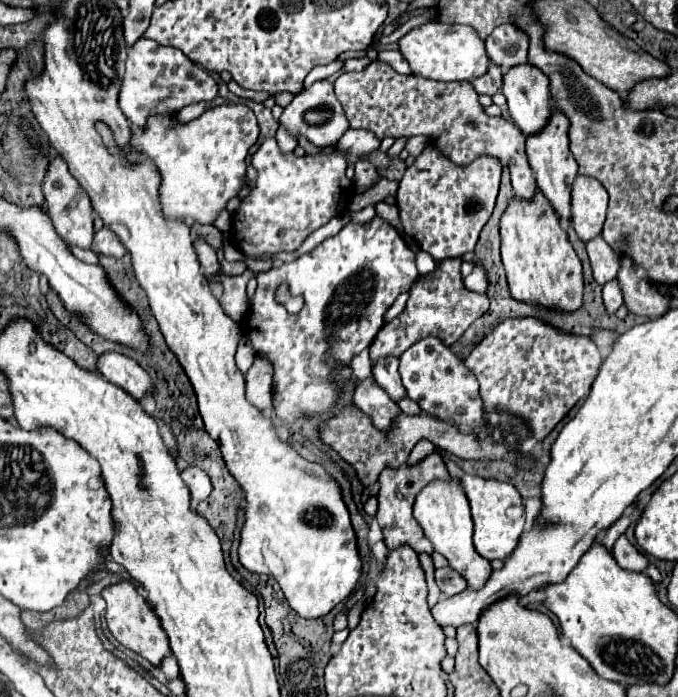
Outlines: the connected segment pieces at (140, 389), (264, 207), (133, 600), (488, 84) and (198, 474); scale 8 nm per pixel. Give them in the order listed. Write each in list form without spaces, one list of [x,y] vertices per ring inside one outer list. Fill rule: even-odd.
[[[104,352],[96,358],[96,372],[108,382],[124,388],[130,396],[140,400],[144,394],[152,392],[150,376],[128,356],[116,352]]]
[[[276,138],[264,140],[264,144],[258,148],[258,152],[252,156],[252,166],[258,170],[256,182],[252,186],[250,196],[242,198],[240,210],[236,212],[232,220],[232,242],[250,258],[256,258],[260,254],[274,254],[274,252],[294,252],[316,228],[326,224],[336,214],[342,214],[350,200],[352,200],[352,182],[346,178],[346,158],[338,156],[338,152],[332,152],[328,156],[294,156],[282,154]]]
[[[122,580],[118,584],[106,586],[102,590],[102,598],[106,600],[106,622],[112,636],[126,648],[134,650],[154,666],[162,662],[164,656],[170,654],[168,648],[168,636],[162,630],[160,618],[154,614],[154,608],[148,604],[148,600],[138,592],[138,586],[132,580]]]
[[[490,64],[490,68],[474,80],[474,88],[480,94],[488,94],[488,96],[494,96],[500,86],[502,86],[502,70],[498,64]]]
[[[188,466],[186,470],[182,470],[182,480],[184,484],[188,486],[190,490],[190,496],[192,496],[192,502],[198,504],[202,502],[204,498],[210,496],[212,492],[212,484],[210,484],[210,478],[206,476],[206,472],[202,472],[200,468],[194,468],[194,466]]]

